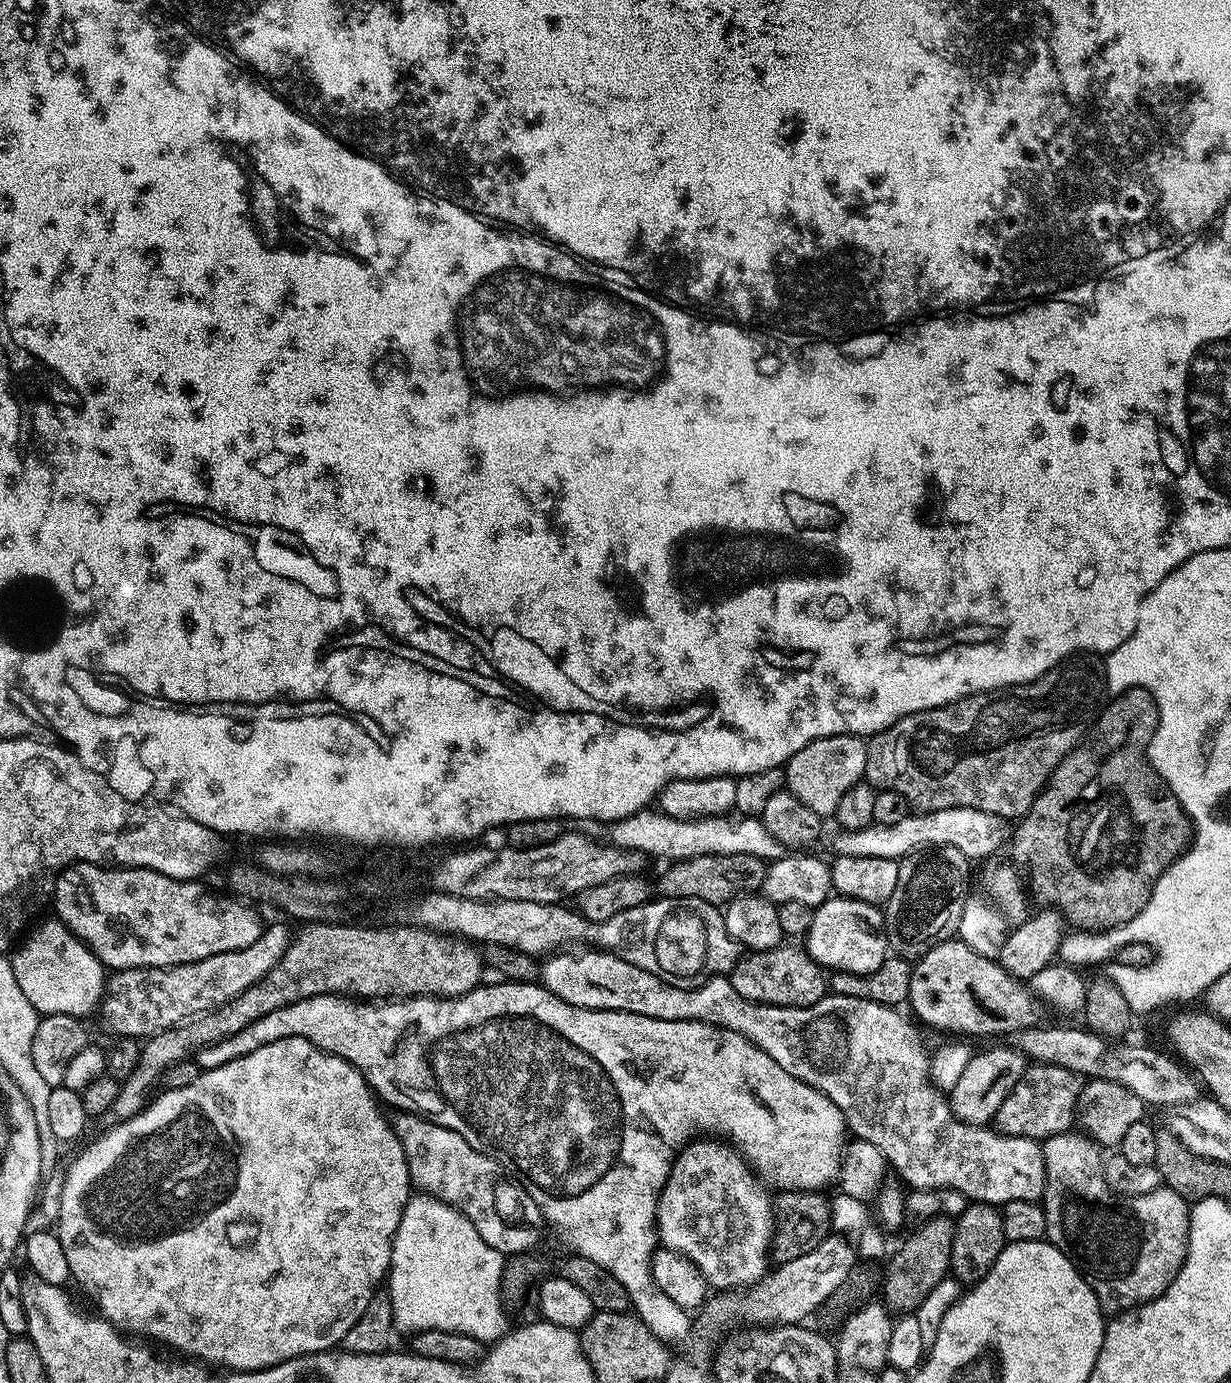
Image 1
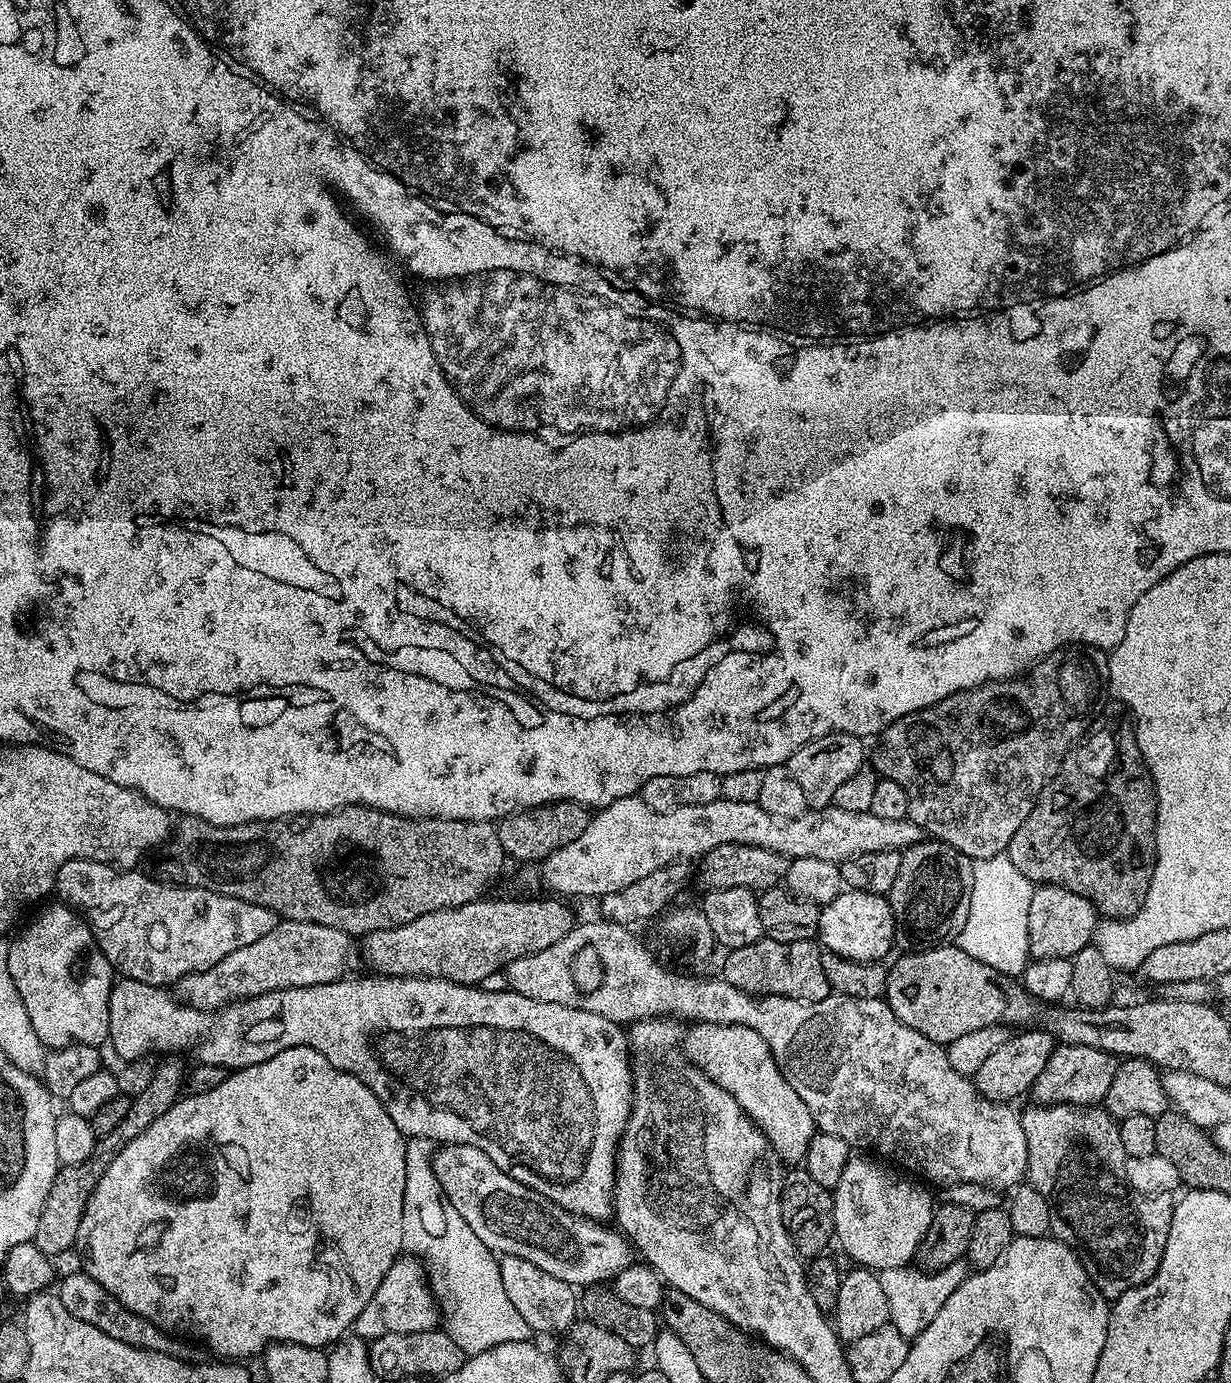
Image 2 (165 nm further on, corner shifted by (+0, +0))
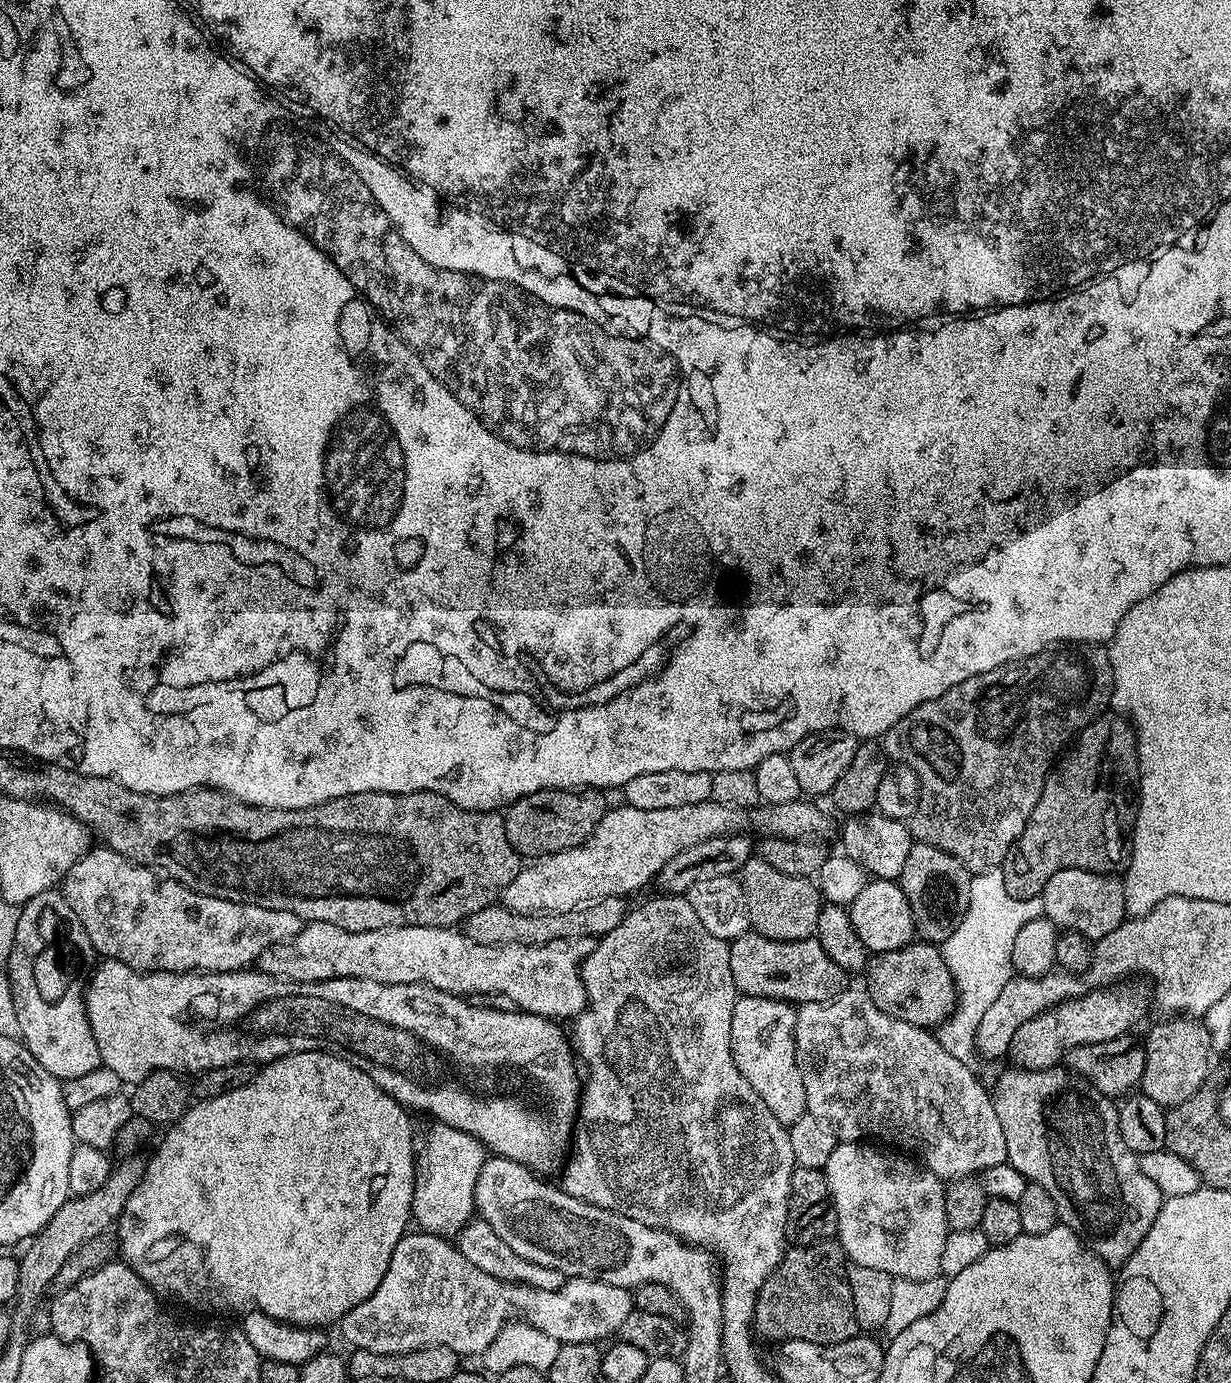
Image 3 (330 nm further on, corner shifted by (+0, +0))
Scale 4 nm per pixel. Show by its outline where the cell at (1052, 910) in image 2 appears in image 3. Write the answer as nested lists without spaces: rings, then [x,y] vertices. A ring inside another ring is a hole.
[[[1062,870],[1046,882],[1039,896],[1043,917],[1057,929],[1078,932],[1089,942],[1100,940],[1126,918],[1124,883],[1119,875],[1090,870]]]

